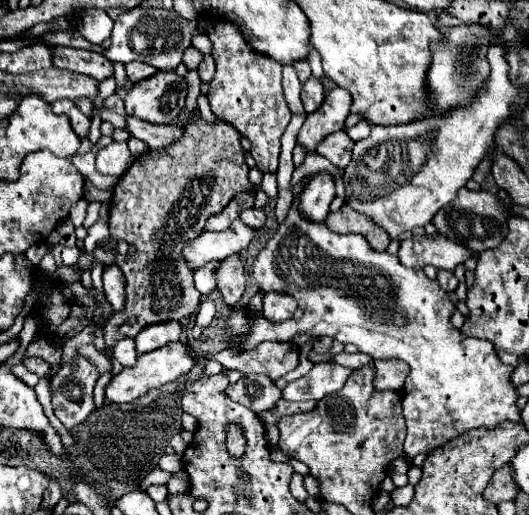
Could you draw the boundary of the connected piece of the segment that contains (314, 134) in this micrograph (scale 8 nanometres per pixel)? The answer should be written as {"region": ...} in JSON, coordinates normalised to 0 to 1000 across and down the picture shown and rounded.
{"region":[[[647,171],[624,175],[609,198],[609,210],[578,225],[578,237],[563,260],[563,276],[575,280],[586,295],[597,291],[601,276],[612,264],[650,249],[650,233],[662,221],[662,206],[665,190],[654,175]]]}

